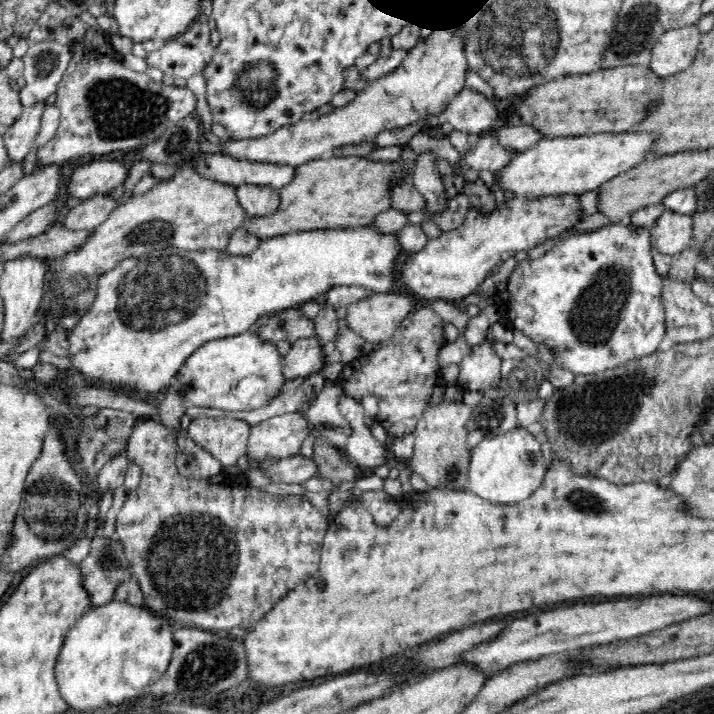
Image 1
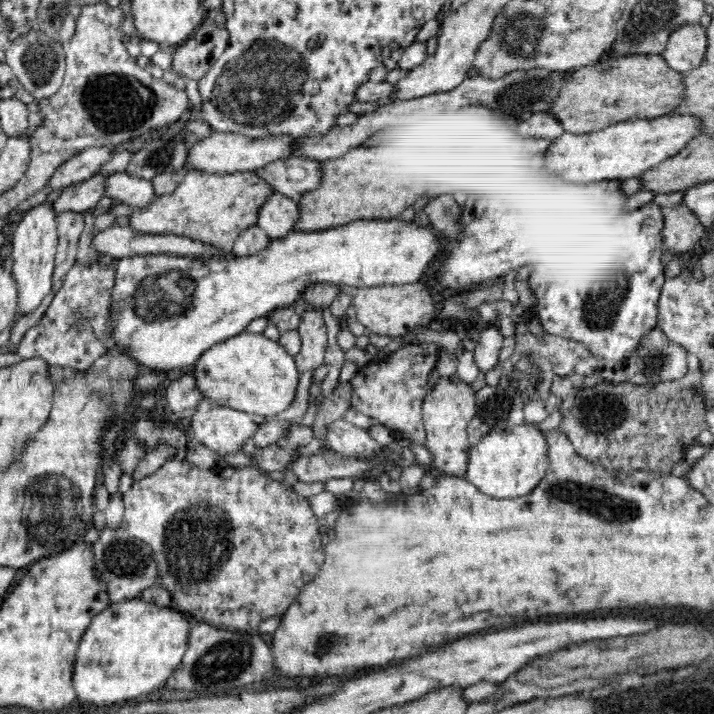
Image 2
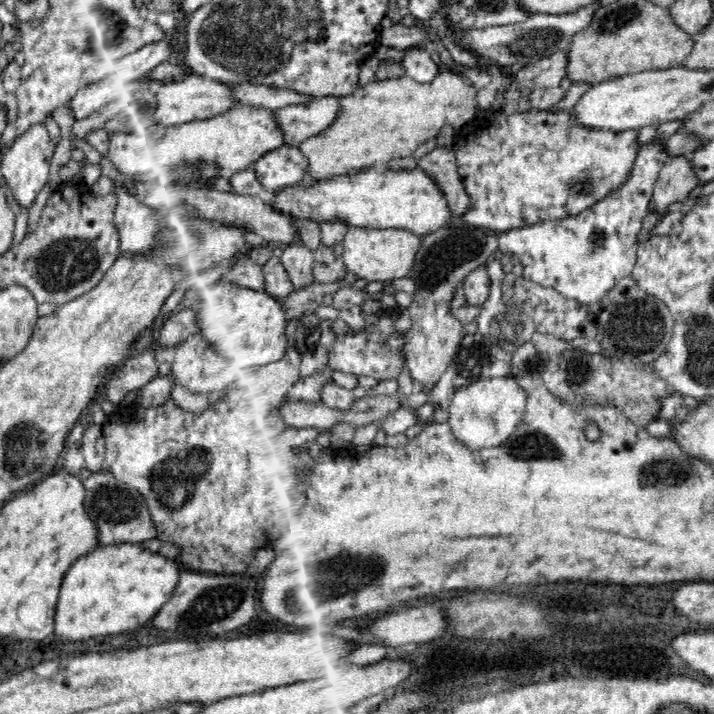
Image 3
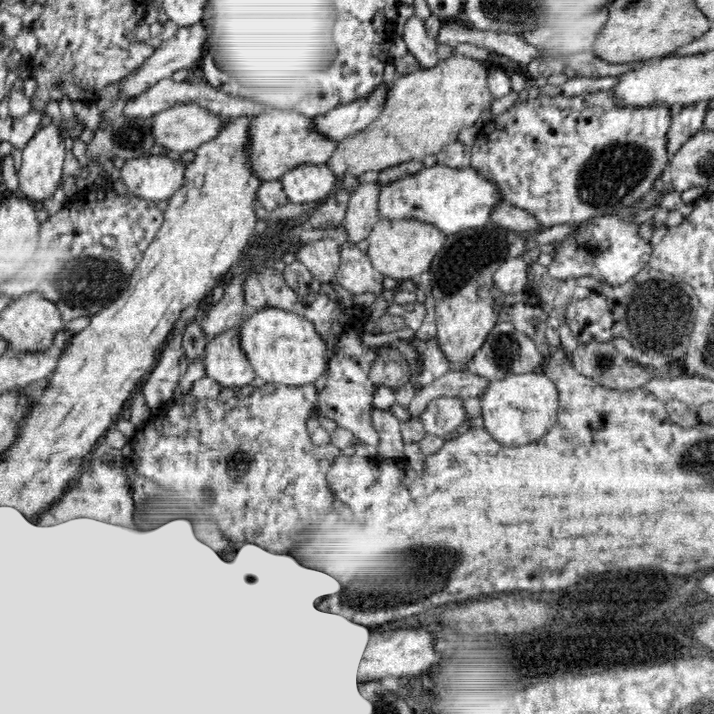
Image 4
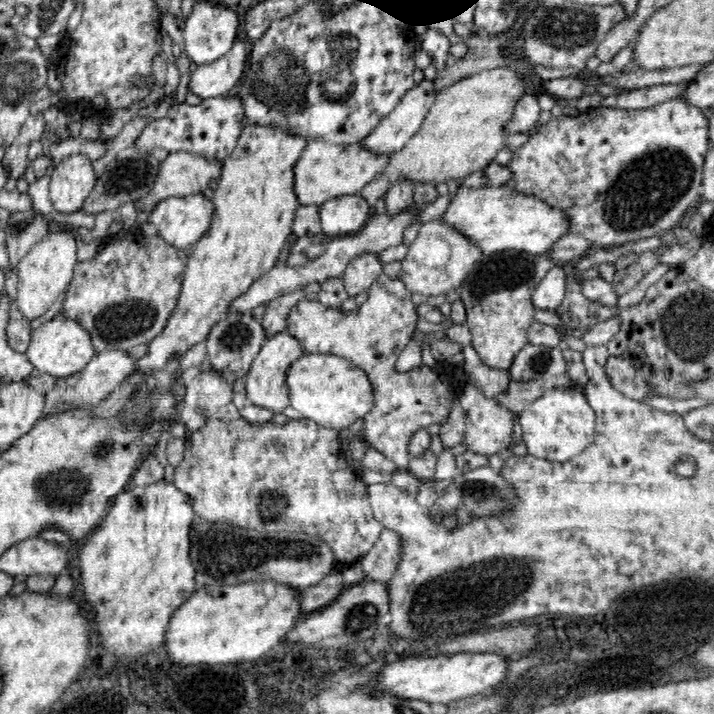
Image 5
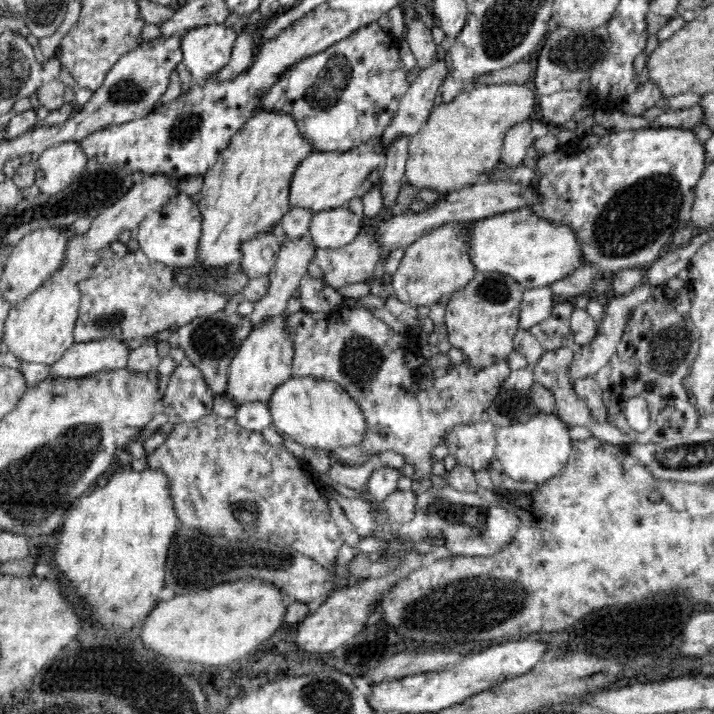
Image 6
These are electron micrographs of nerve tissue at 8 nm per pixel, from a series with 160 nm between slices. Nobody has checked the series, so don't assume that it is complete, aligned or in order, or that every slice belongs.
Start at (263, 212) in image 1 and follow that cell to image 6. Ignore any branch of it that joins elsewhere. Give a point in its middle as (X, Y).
(333, 229)

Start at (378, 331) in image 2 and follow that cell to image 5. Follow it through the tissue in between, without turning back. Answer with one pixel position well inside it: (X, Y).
(441, 259)

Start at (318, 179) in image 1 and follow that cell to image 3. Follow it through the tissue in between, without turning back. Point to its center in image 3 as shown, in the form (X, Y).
(392, 119)

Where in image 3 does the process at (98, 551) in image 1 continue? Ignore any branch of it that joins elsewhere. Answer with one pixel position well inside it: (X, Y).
(122, 513)

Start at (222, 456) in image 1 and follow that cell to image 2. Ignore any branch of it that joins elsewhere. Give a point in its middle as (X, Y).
(248, 377)

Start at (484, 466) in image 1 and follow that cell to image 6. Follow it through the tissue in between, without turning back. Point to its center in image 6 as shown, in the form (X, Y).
(535, 450)

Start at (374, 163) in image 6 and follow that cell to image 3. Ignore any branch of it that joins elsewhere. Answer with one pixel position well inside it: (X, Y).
(234, 141)

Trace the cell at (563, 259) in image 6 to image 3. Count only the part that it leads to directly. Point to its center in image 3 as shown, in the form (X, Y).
(374, 198)

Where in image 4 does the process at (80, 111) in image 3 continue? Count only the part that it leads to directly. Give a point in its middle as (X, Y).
(181, 52)

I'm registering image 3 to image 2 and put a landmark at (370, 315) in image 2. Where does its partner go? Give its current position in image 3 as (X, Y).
(349, 263)

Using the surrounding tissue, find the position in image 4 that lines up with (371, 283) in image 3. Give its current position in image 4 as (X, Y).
(392, 288)

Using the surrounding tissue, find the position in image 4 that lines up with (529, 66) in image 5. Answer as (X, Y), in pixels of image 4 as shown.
(510, 43)

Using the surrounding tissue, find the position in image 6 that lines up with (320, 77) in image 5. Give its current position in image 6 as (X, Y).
(307, 91)

